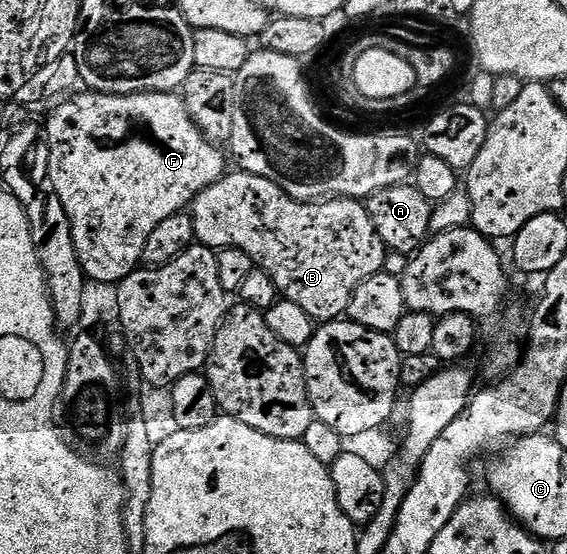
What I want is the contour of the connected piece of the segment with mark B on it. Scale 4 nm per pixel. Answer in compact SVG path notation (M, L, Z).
M227 173L219 182L204 188L204 192L194 197L192 217L195 239L215 252L229 246L248 252L255 267L268 272L279 295L304 308L315 324L341 319L352 300L352 292L356 292L356 288L368 280L368 276L383 273L386 264L387 248L380 240L365 205L352 198L298 202L272 180L255 174L237 173Z

